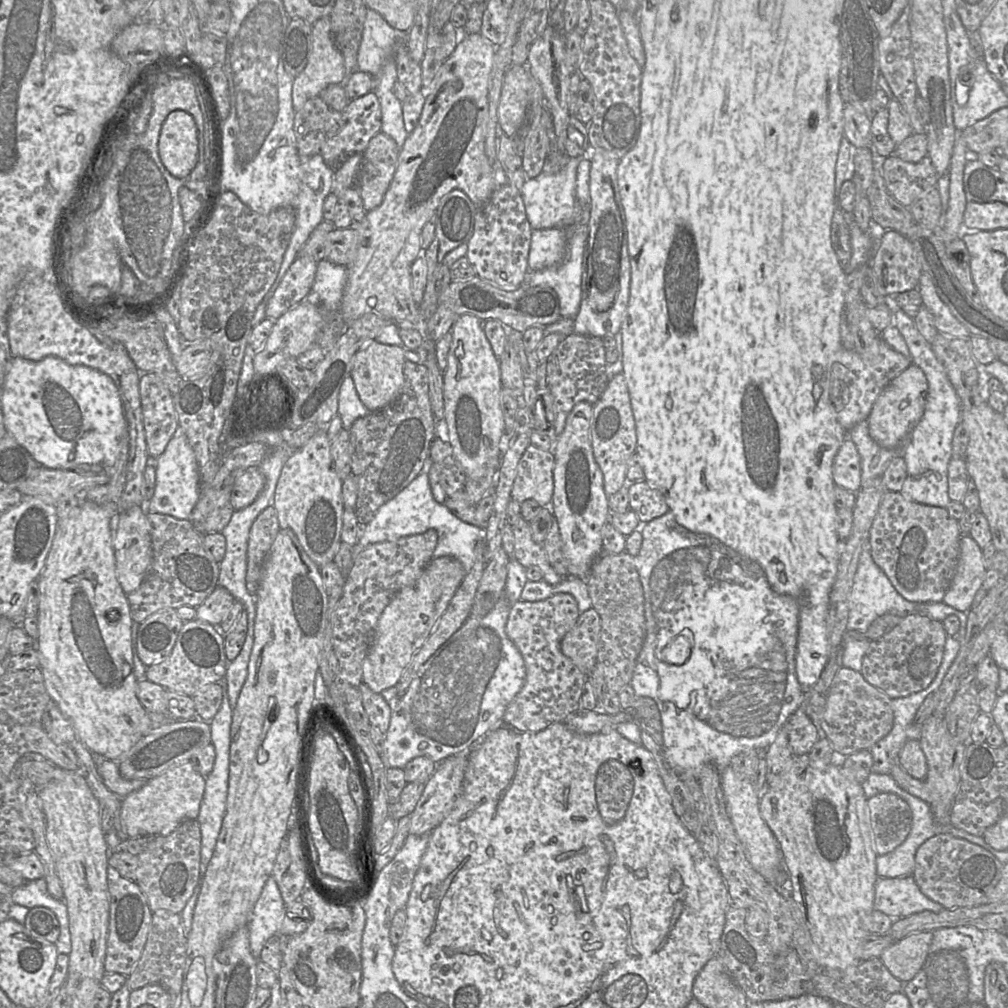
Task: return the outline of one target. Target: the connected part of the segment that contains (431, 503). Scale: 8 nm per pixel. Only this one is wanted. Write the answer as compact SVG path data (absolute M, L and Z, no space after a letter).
M428 466L424 467L422 472L394 498L384 503L368 524L361 527L359 538L352 546L353 562L371 544L394 541L400 537L422 534L434 529L438 534L438 539L433 558L452 556L462 564L466 573L475 563L475 546L479 540L482 540L485 533L484 528L463 522L454 516L444 504L434 499L429 482Z

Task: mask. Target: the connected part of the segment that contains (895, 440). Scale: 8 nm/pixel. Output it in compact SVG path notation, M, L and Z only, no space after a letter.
M912 363L890 381L873 403L867 418L871 438L880 446L888 449L902 445L923 415L927 394L927 378L923 370Z

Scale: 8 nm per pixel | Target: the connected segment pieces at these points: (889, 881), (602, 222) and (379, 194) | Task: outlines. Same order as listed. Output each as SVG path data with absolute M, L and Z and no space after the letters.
M911 875L878 877L875 882L874 909L898 919L923 911L939 912L944 908L923 894Z
M593 150L589 182L589 218L586 224L587 242L583 257L581 279L581 302L574 317L573 333L603 338L615 336L622 327L630 299L631 263L628 235L617 180L620 159L606 150Z
M380 131L362 153L362 163L354 187L360 193L366 212L382 203L396 172L399 152L396 142Z

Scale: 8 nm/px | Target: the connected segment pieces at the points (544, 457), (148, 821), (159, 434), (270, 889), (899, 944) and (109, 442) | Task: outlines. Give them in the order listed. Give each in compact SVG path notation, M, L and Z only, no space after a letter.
M529 445L516 469L511 499L521 504L533 499L543 507L551 507L554 492L554 453Z
M186 761L172 767L159 776L151 778L136 791L131 792L121 800L120 822L128 838L148 835L168 835L186 820L197 820L201 800L204 794L206 777L194 770L191 763Z
M154 373L141 374L139 391L148 454L157 459L179 426L173 395Z
M270 876L248 921L250 950L257 960L267 940L280 932L285 910L278 885Z
M933 931L914 932L894 941L880 955L890 973L906 983L923 967L933 938Z
M46 357L40 361L13 358L2 389L2 410L10 435L38 465L50 469L77 468L89 464L111 468L126 435L122 398L112 378L98 370L70 365L56 357Z

